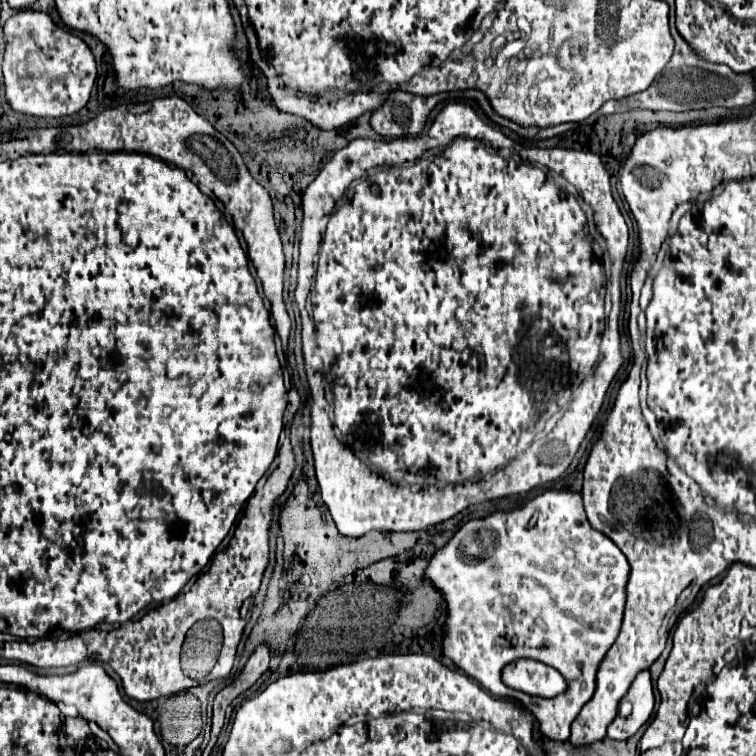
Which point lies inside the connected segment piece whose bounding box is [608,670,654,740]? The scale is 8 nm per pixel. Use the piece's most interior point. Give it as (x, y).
(635, 708)

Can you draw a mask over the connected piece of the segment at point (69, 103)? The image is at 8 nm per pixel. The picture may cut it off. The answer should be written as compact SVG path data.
M20 10L4 26L4 92L14 112L36 118L62 118L82 110L96 80L96 62L82 38L52 22L46 12Z

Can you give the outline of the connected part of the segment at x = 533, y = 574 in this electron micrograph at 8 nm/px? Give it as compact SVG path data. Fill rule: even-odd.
M546 490L540 496L536 496L534 500L530 500L528 504L524 504L522 508L514 510L514 512L496 512L484 520L476 520L476 522L468 522L464 524L454 538L448 542L446 548L438 550L434 554L434 558L430 560L430 566L426 568L426 580L432 580L432 584L444 594L444 598L448 600L448 618L446 618L446 636L444 636L444 654L458 666L462 668L468 676L472 676L480 686L484 686L488 692L500 696L500 698L510 698L520 702L524 708L528 708L538 724L540 724L540 732L552 740L568 740L570 736L570 724L572 720L578 716L578 712L582 710L582 706L592 698L594 688L596 688L596 670L600 660L604 658L604 654L608 652L608 648L614 644L618 630L620 630L620 622L622 622L622 612L624 612L624 584L628 580L628 572L630 566L626 562L626 556L620 552L620 548L602 532L594 530L586 518L584 506L582 506L582 496L570 490ZM518 658L536 658L546 662L548 666L554 666L556 670L560 670L560 674L566 678L568 682L568 692L556 696L556 698L534 698L530 694L524 694L520 690L510 690L504 682L502 682L502 668Z

